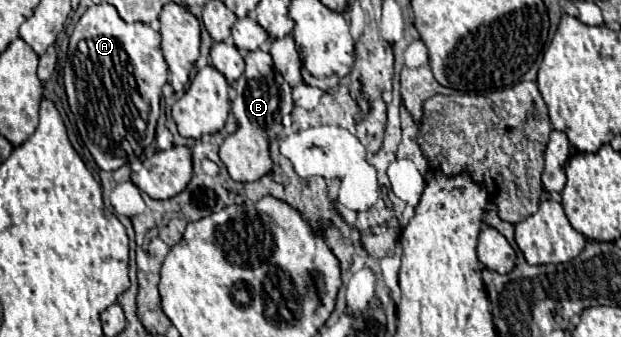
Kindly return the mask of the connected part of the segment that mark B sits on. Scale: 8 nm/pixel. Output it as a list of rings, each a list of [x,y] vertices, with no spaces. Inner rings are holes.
[[[261,49],[249,51],[245,55],[245,63],[247,63],[245,73],[241,75],[241,79],[237,79],[233,83],[237,97],[231,105],[231,113],[237,121],[237,131],[231,133],[219,149],[219,157],[221,157],[223,165],[227,167],[231,179],[241,181],[241,183],[257,181],[277,167],[269,153],[269,145],[275,139],[273,125],[281,119],[283,107],[291,109],[291,105],[293,105],[291,87],[289,87],[289,83],[285,83],[281,73],[275,71],[273,59],[269,53],[265,53]]]

